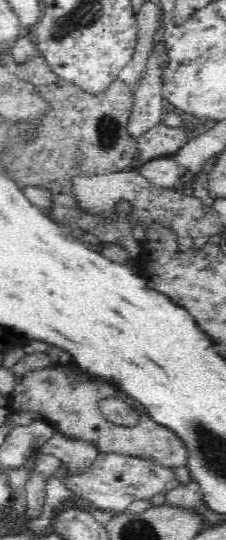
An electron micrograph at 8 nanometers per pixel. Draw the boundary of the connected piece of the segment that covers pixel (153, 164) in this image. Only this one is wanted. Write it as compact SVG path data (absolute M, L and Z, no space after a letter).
M170 156L151 159L144 165L136 164L135 169L156 187L178 188L186 176L175 158Z

